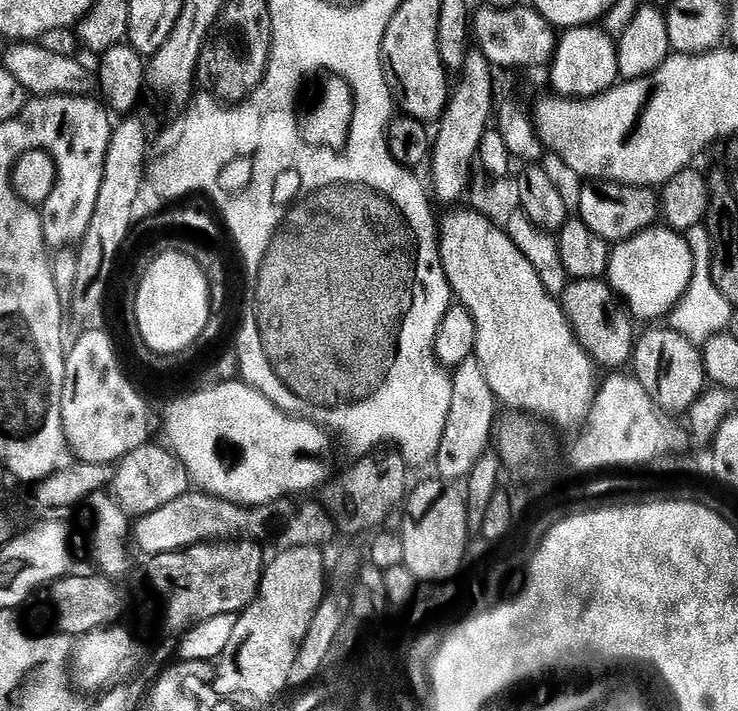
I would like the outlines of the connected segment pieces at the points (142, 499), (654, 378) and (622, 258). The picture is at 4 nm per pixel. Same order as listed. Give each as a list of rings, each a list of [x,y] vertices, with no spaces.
[[[155,442],[146,443],[138,450],[126,454],[124,459],[115,465],[116,477],[110,488],[116,503],[128,513],[129,517],[150,515],[152,511],[173,502],[174,498],[189,491],[190,481],[184,464],[175,452],[164,448],[159,448]]]
[[[660,326],[649,327],[652,329],[641,340],[639,337],[635,341],[631,358],[631,363],[636,364],[634,375],[665,413],[687,413],[688,407],[700,397],[706,387],[701,349],[673,328],[656,327]]]
[[[653,226],[651,228],[644,229],[643,232],[636,233],[636,235],[634,236],[629,236],[626,240],[619,241],[619,243],[617,243],[615,247],[611,249],[608,258],[608,270],[606,273],[607,283],[612,285],[613,292],[615,292],[617,297],[619,297],[619,299],[623,301],[623,303],[626,305],[627,311],[631,313],[631,315],[635,317],[637,321],[652,320],[648,322],[656,322],[659,321],[656,320],[659,318],[659,316],[660,319],[667,317],[668,313],[671,312],[672,309],[675,308],[676,305],[680,302],[680,300],[682,300],[685,297],[685,294],[693,285],[694,281],[692,281],[692,250],[688,246],[687,242],[684,240],[687,239],[685,239],[685,237],[681,235],[681,233],[673,232],[672,229],[667,226]]]

